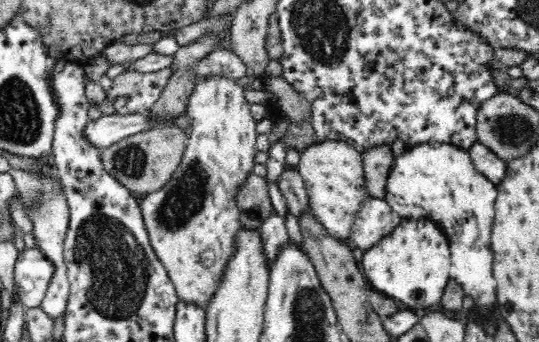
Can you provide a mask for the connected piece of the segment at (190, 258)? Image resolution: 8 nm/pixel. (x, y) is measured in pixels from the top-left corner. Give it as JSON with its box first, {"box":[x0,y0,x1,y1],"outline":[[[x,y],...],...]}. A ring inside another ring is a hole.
{"box":[140,71,258,309],"outline":[[[222,71],[196,79],[185,110],[192,117],[192,129],[184,156],[163,188],[140,197],[140,207],[151,246],[173,281],[177,296],[204,309],[223,276],[225,264],[233,254],[233,240],[239,226],[242,226],[239,207],[235,203],[235,192],[253,170],[253,158],[258,152],[255,146],[258,135],[255,126],[258,122],[251,115],[251,104],[245,99],[245,88],[236,79],[225,76]]]}

